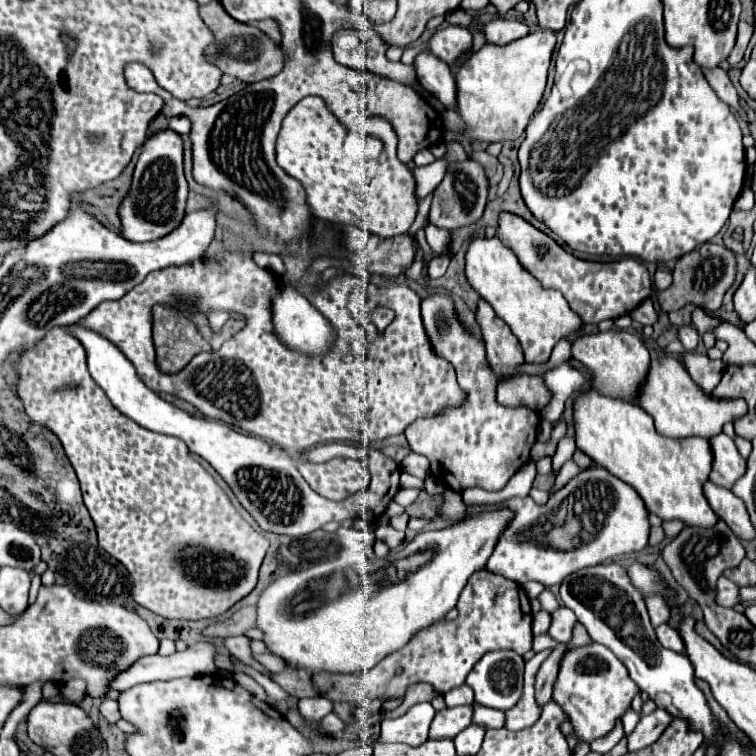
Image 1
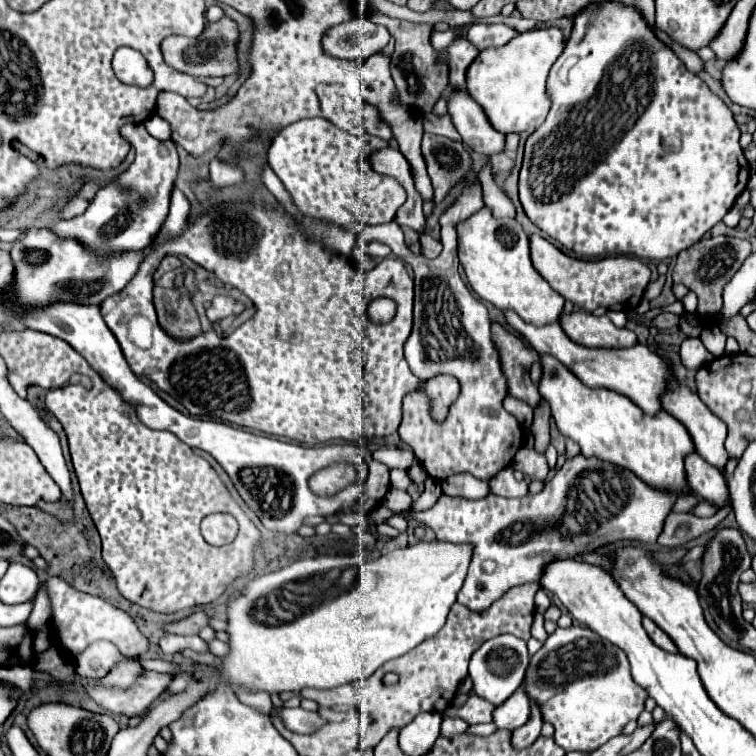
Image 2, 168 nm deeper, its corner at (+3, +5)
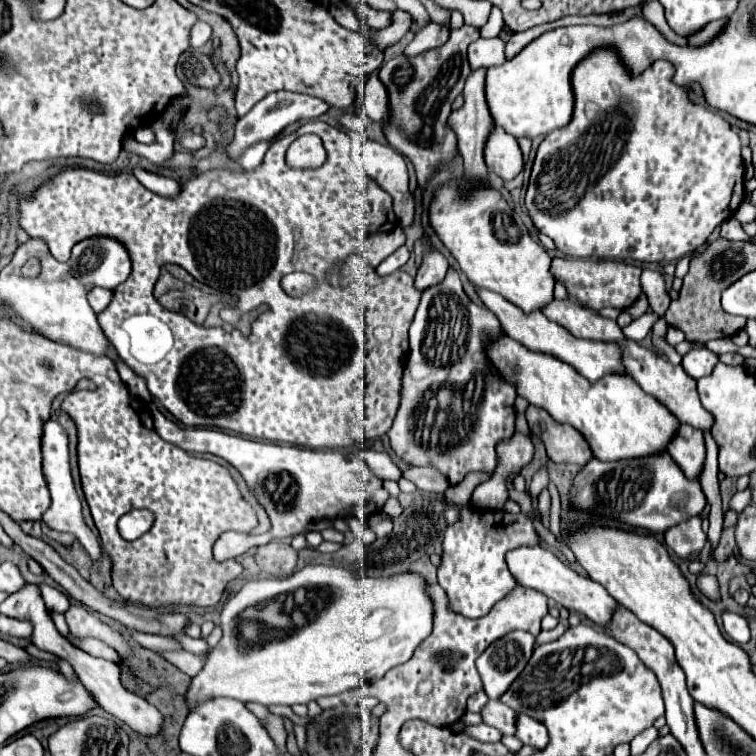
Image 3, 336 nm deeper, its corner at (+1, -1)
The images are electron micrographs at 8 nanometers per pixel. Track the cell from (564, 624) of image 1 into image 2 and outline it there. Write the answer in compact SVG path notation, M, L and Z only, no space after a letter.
M571 625L567 629L557 627L545 641L545 645L531 657L531 663L527 667L523 689L531 701L537 703L541 709L541 717L545 723L551 723L555 727L555 743L569 751L593 751L607 743L611 737L617 737L623 727L629 721L637 721L641 711L645 709L647 693L637 685L631 677L627 655L621 653L617 645L611 645L597 633L593 633L589 627L583 625Z

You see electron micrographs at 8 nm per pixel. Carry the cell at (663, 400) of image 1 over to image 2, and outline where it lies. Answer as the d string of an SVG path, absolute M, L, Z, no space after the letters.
M505 309L503 311L505 321L525 337L525 341L529 341L529 345L537 351L537 353L549 353L553 357L557 357L563 365L567 365L569 371L573 371L585 385L589 387L605 387L617 393L627 395L633 403L637 403L647 415L655 415L657 411L661 411L661 401L659 395L665 391L665 379L671 371L671 365L659 357L657 353L653 353L647 345L633 345L633 347L621 347L621 349L591 349L591 347L583 347L575 341L571 341L565 331L559 327L559 323L547 323L547 325L531 325L525 323L515 311Z

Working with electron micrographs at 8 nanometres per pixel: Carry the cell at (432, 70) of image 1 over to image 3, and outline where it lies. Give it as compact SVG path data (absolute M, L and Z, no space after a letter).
M495 125L495 131L487 137L487 147L483 153L487 169L497 173L501 179L513 179L523 169L523 155L517 139L503 127Z

